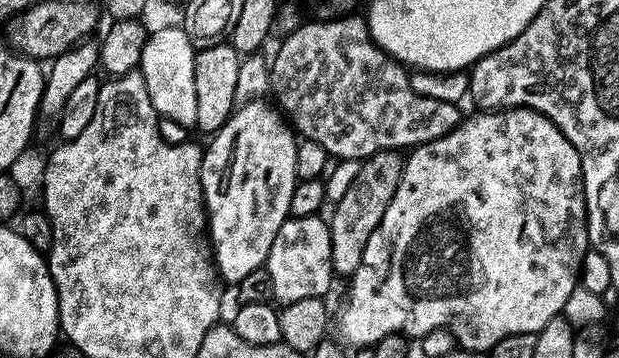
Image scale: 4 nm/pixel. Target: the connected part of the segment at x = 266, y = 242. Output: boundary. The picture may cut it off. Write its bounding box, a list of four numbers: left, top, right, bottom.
[200,99,298,283]

